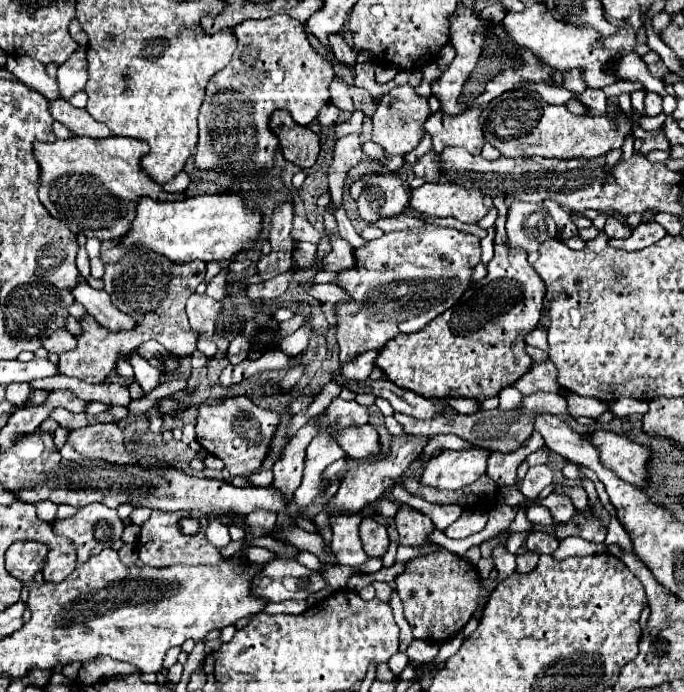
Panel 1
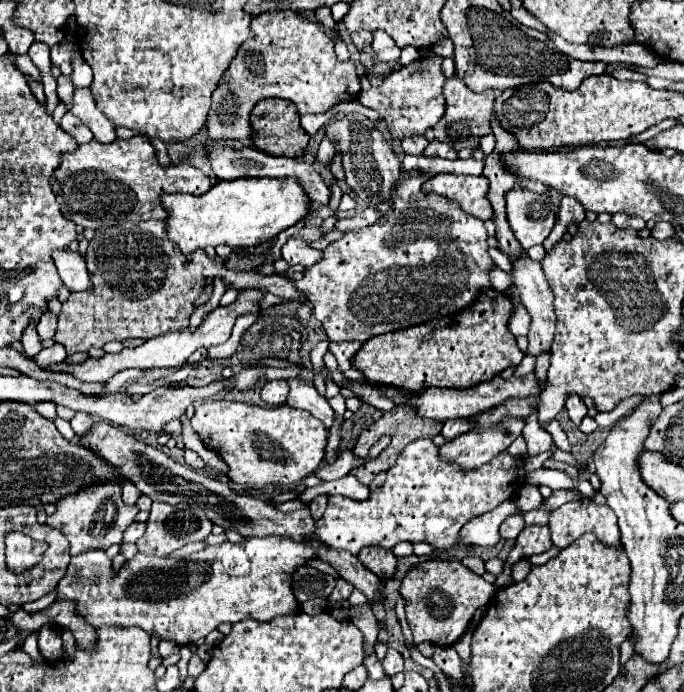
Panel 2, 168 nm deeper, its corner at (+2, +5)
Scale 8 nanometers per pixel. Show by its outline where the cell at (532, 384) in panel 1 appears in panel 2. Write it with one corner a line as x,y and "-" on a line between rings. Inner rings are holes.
522,251
518,257
514,257
512,263
514,263
512,277
514,277
516,293
520,295
522,305
528,309
528,313
532,317
530,331
528,331
528,341
530,341
528,353
534,355
534,357
538,357
542,351
548,351
550,345
552,345
552,335
554,335
554,327
556,327
556,315
554,315
554,307
552,307
554,295
552,295
552,289
550,289
548,281
544,279
542,265
538,261
532,261
526,251

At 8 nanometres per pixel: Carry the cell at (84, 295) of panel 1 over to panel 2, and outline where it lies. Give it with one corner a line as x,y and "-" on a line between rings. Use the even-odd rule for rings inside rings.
60,249
60,251
52,253
52,259
54,259
54,265
58,269
62,283
70,291
84,291
88,287
90,279
88,279
86,263
84,263
84,257
78,251

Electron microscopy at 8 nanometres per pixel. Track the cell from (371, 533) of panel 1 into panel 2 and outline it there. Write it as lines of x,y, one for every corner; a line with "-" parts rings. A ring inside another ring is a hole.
368,547
360,551
358,559
378,577
384,577
386,581
394,577
396,573
396,557
390,551
380,551
378,547

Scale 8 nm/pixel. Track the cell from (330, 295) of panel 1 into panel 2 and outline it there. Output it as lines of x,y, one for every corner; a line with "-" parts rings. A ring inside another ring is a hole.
140,221
140,223
122,223
116,227
106,227
106,229
96,229
94,237
88,243
86,251
86,267
90,275
90,287
86,291
72,291
70,297
62,303
62,311
58,315
58,329
56,329
56,343
62,343
68,347
68,355
76,351
88,351
90,347
104,347
108,341
124,341
124,339
152,339
158,335
164,335
168,331
182,331
188,327
188,319
196,307
196,299
202,295
206,287
208,277
222,277
226,281
226,287
230,289
246,289
246,287
256,287
262,291
270,291
278,297
286,299
296,299
306,303
304,297
300,297
298,291
294,291
294,281
284,279
280,275
262,275
254,271
228,271
224,265
220,265
210,259
204,249
196,249
188,255
176,247
168,239
166,225
164,221

